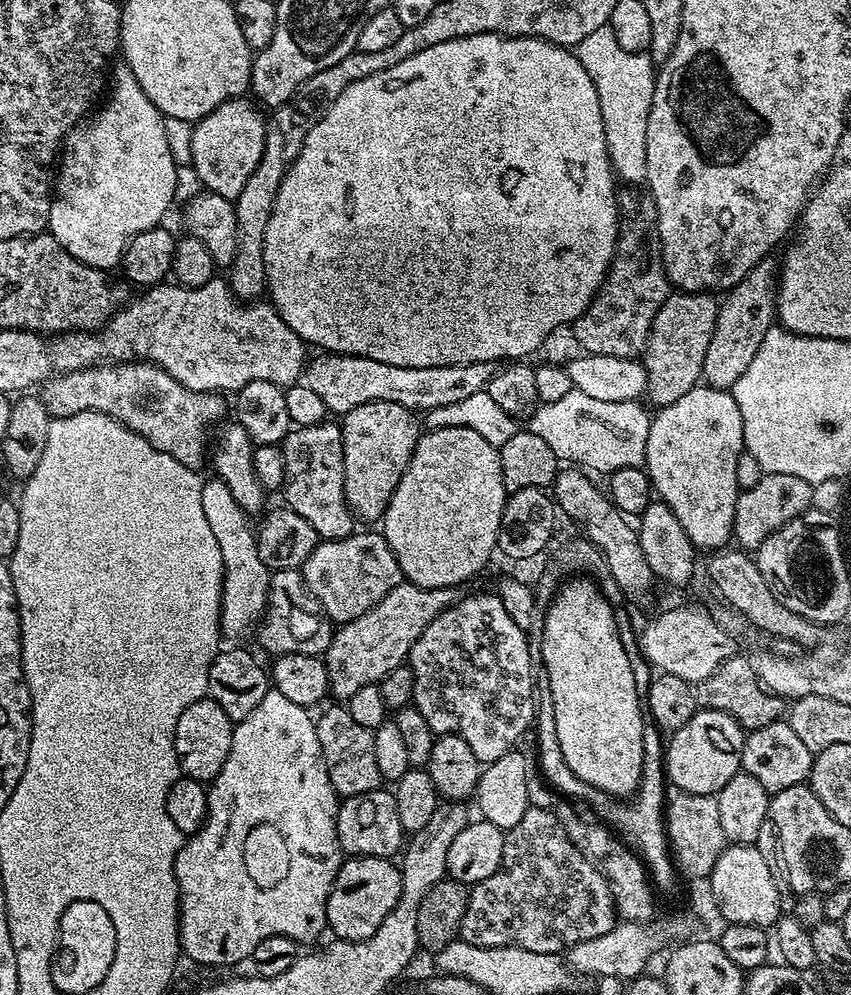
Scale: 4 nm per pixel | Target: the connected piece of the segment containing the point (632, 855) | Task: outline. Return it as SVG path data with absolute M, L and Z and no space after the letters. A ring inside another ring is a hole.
M560 802L560 805L555 805L554 811L562 830L572 828L572 835L569 838L574 843L579 839L599 865L612 864L612 868L605 867L603 873L604 877L608 879L608 885L616 902L617 917L621 921L639 920L647 922L653 919L652 892L654 893L654 888L650 883L648 869L644 867L644 863L640 860L640 855L630 845L624 843L608 824L599 819L596 819L597 821L587 820L587 815L583 811L578 814L572 813L572 807L567 802Z

